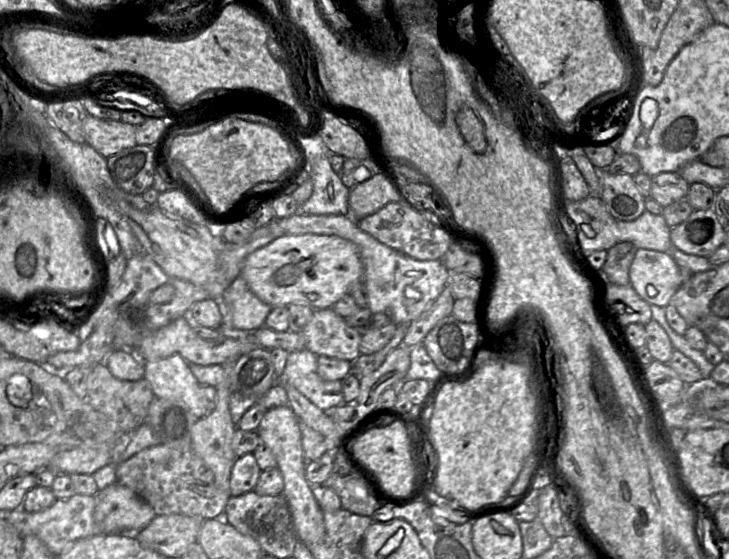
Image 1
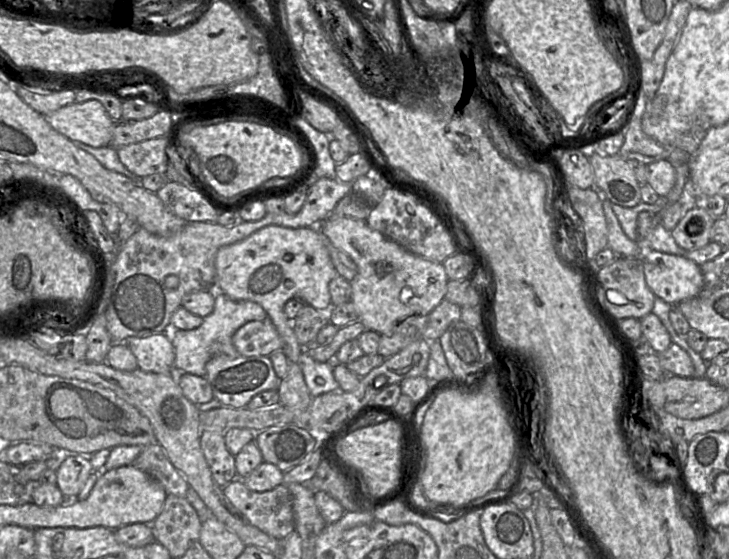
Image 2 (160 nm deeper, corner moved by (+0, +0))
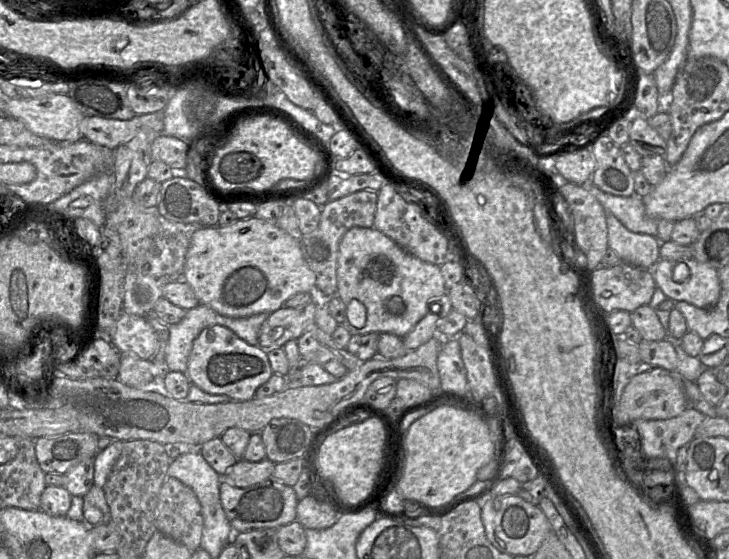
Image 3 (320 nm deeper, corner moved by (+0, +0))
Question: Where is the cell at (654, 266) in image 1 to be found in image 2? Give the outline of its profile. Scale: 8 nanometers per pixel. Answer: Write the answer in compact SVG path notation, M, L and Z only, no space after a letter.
M645 250L642 263L648 287L671 305L697 296L704 287L700 265L686 256Z

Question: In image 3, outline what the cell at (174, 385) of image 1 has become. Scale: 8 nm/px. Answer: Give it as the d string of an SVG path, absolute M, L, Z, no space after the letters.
M122 312L111 333L111 343L123 354L151 360L158 350L158 336L145 317Z

